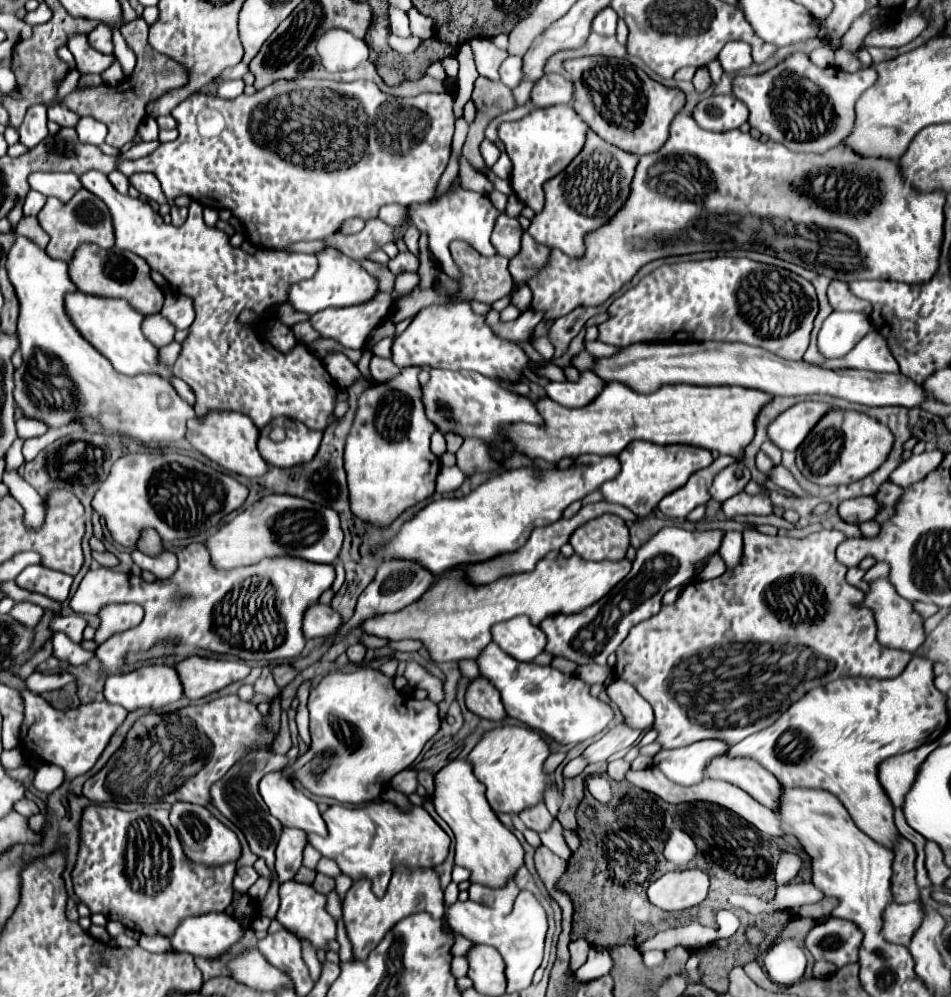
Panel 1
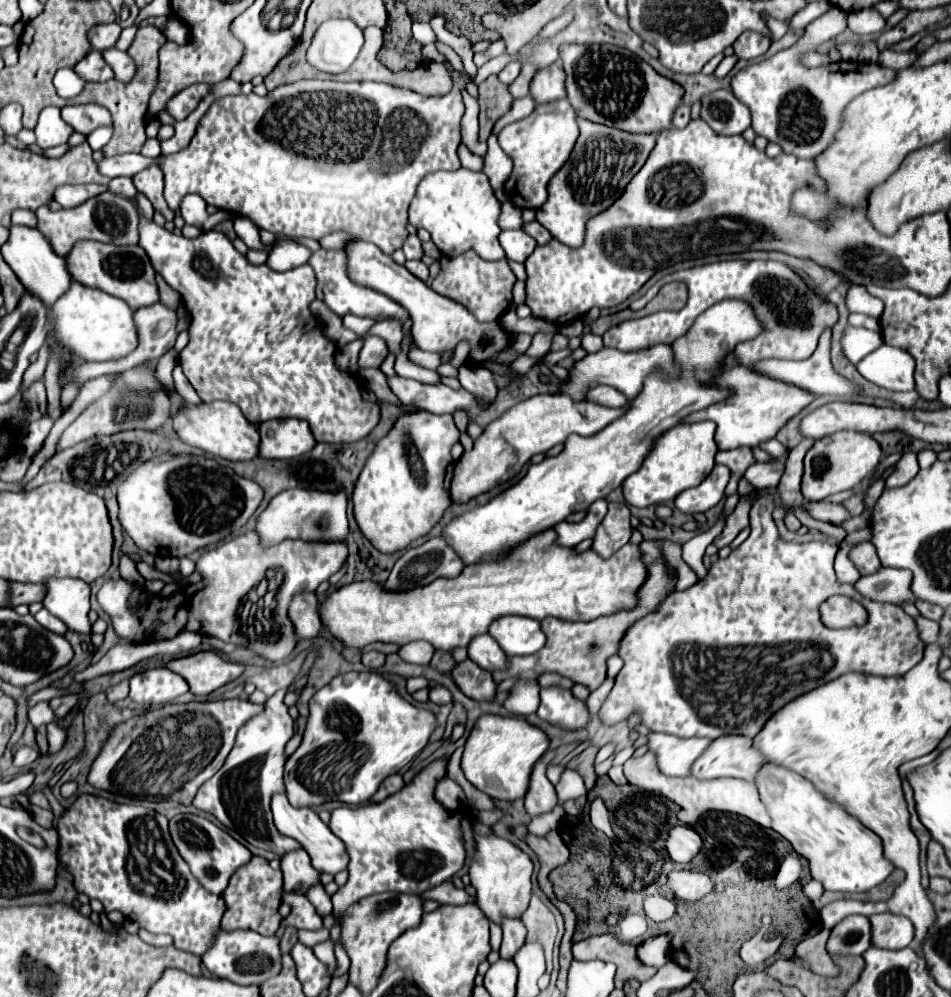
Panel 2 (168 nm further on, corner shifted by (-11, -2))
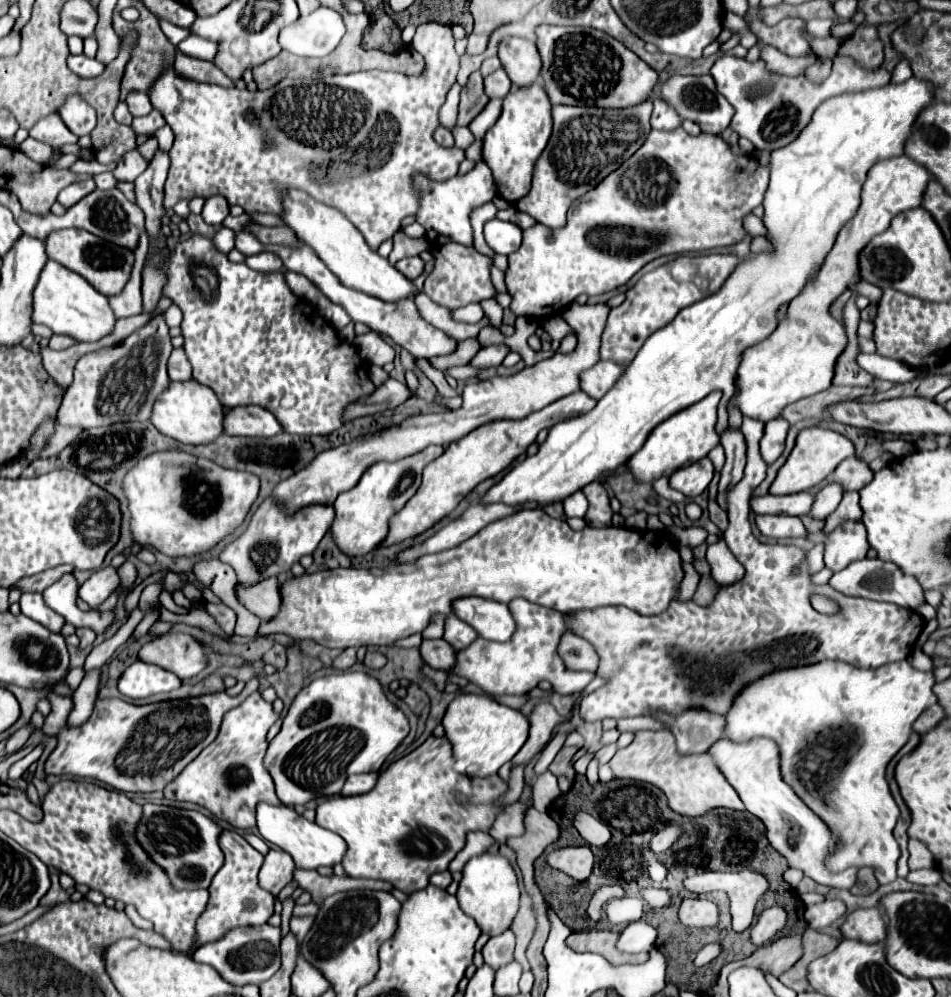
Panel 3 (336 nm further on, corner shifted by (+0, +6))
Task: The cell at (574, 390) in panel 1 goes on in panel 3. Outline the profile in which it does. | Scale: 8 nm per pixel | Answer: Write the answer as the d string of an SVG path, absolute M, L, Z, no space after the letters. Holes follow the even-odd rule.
M599 362L595 364L595 368L583 372L583 386L581 390L585 394L589 394L591 398L599 400L609 388L613 388L613 384L619 380L619 376L623 376L623 372L627 370L627 366L623 364L615 364L615 362Z

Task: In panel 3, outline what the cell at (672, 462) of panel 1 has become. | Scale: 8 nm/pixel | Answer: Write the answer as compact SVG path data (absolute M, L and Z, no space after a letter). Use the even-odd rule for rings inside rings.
M711 392L707 400L699 400L699 404L691 404L691 408L683 408L685 412L677 412L675 416L663 420L663 424L657 424L649 434L647 442L643 444L643 448L629 460L629 468L633 476L639 482L653 482L655 478L671 476L675 470L705 458L719 444L719 434L715 432L719 400L721 400L721 392Z

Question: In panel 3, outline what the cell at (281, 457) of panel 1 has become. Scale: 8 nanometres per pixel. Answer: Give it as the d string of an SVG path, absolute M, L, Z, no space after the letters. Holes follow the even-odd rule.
M239 406L225 410L223 432L231 436L251 436L251 438L271 438L281 434L283 428L271 412L261 406Z

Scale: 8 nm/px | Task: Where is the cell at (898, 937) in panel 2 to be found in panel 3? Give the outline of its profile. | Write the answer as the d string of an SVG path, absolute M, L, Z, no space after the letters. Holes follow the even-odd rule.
M861 908L845 916L845 922L841 924L841 934L847 940L859 940L867 944L883 942L887 936L883 912L879 908Z

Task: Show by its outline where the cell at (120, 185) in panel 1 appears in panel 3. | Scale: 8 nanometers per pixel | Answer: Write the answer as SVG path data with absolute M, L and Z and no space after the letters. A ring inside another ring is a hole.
M111 172L97 174L97 176L93 176L93 180L95 180L95 184L97 184L99 190L111 190L111 188L115 188L115 184L117 184L117 180L111 176Z

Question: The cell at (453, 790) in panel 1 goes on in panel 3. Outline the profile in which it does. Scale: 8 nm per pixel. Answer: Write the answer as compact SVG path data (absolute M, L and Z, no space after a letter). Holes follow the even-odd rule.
M489 852L477 858L471 858L463 868L463 880L457 890L459 906L465 914L475 918L481 932L487 936L503 934L511 928L511 922L519 910L519 886L513 866L503 856L491 856Z

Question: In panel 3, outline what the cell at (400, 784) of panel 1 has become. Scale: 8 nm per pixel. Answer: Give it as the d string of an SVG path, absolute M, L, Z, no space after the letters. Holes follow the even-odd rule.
M369 772L369 774L355 774L355 776L349 776L343 790L341 790L341 796L355 796L355 794L365 794L369 792L377 782L377 774L375 772Z

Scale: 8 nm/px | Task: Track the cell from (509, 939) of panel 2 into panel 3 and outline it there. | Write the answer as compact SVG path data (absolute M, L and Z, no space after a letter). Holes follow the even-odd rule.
M507 930L499 936L489 938L489 942L483 946L483 960L487 966L497 970L513 960L513 948L515 948L515 936L511 930Z

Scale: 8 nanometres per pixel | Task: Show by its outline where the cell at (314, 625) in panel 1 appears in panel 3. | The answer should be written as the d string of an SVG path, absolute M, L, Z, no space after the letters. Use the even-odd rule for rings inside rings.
M277 578L261 580L259 584L237 584L235 586L237 600L259 620L269 620L277 614L281 594L279 594L279 582Z

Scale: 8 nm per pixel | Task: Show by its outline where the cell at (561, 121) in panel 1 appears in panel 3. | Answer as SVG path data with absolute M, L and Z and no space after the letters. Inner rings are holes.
M541 82L527 88L513 88L503 100L503 112L495 126L483 138L483 162L491 168L499 196L515 204L531 188L531 172L535 160L545 150L551 136L551 102Z

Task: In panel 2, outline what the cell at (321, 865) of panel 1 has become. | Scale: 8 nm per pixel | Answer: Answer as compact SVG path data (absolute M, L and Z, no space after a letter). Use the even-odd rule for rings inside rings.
M274 794L274 796L272 796L272 814L274 814L274 824L276 824L276 828L278 828L282 834L286 834L286 836L298 840L298 842L304 846L304 850L306 850L306 852L310 854L310 858L312 858L312 866L314 866L318 872L338 874L338 872L346 870L346 866L348 866L348 854L346 854L346 850L344 850L342 840L332 834L332 830L320 820L320 816L318 816L312 808L306 808L306 806L304 806L304 808L294 808L294 806L288 802L286 794Z

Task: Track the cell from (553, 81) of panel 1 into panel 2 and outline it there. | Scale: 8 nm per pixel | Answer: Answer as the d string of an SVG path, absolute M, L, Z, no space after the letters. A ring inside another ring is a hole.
M556 64L542 68L530 84L530 96L536 100L536 104L566 98L566 72L562 72L562 68Z

